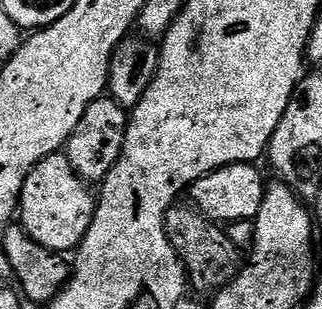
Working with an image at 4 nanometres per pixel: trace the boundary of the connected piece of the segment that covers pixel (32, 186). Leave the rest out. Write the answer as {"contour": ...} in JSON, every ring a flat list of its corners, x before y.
{"contour":[[67,155,47,156,30,170,20,191,18,220,30,238,57,254,72,254,80,247,92,225,97,197,72,169]]}

